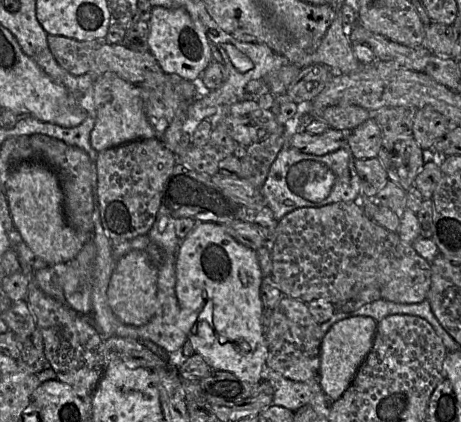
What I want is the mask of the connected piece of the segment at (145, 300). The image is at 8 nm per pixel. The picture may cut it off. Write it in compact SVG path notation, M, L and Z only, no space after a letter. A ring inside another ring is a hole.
M131 250L115 264L107 290L108 304L116 317L124 324L142 326L155 313L157 273L149 256L142 250Z

